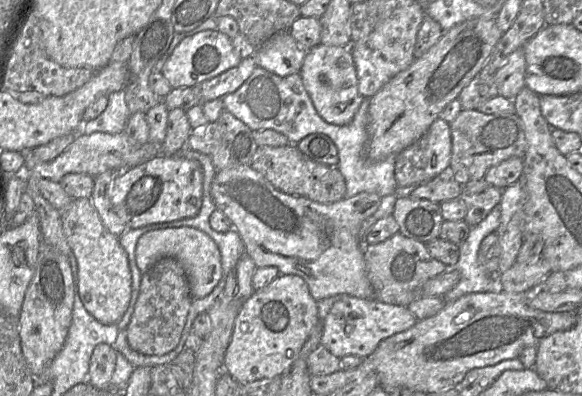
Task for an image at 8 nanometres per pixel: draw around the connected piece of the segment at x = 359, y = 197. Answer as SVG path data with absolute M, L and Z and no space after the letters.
M241 165L215 174L211 184L211 196L216 209L230 219L232 229L236 230L244 243L245 253L252 258L257 268L274 266L280 274L300 276L317 302L341 295L375 299L364 261L365 243L361 241L359 233L363 221L373 215L381 205L382 197L378 194L360 192L350 198L323 204L283 193L250 166Z

